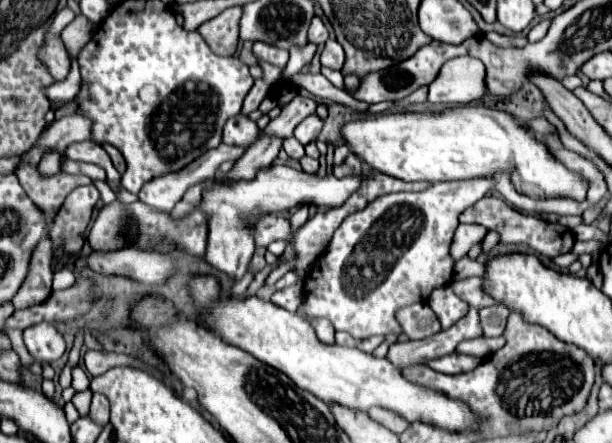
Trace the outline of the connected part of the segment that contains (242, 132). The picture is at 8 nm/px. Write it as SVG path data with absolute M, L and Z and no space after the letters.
M236 115L226 121L222 141L228 145L252 145L252 141L258 137L258 131L260 129L252 119L246 115Z

